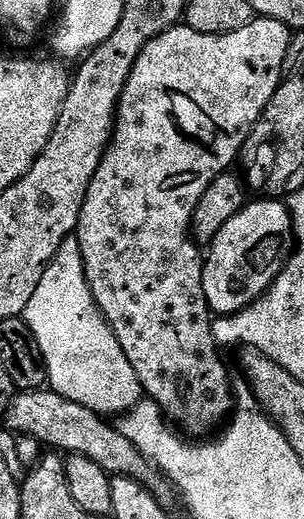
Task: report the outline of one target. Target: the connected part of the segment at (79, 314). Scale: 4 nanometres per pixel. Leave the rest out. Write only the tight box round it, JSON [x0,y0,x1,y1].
[23,236,143,416]

